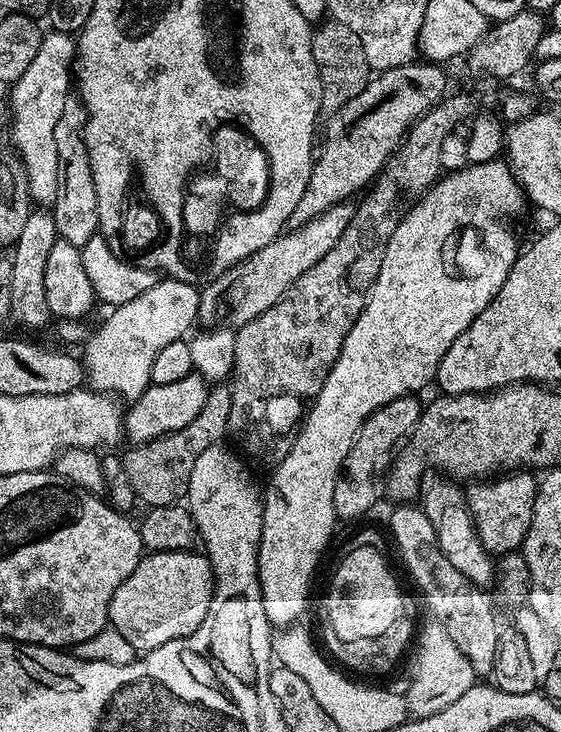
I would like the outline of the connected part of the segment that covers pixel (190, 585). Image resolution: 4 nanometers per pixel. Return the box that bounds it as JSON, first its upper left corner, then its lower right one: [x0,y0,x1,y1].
[108,551,212,654]

